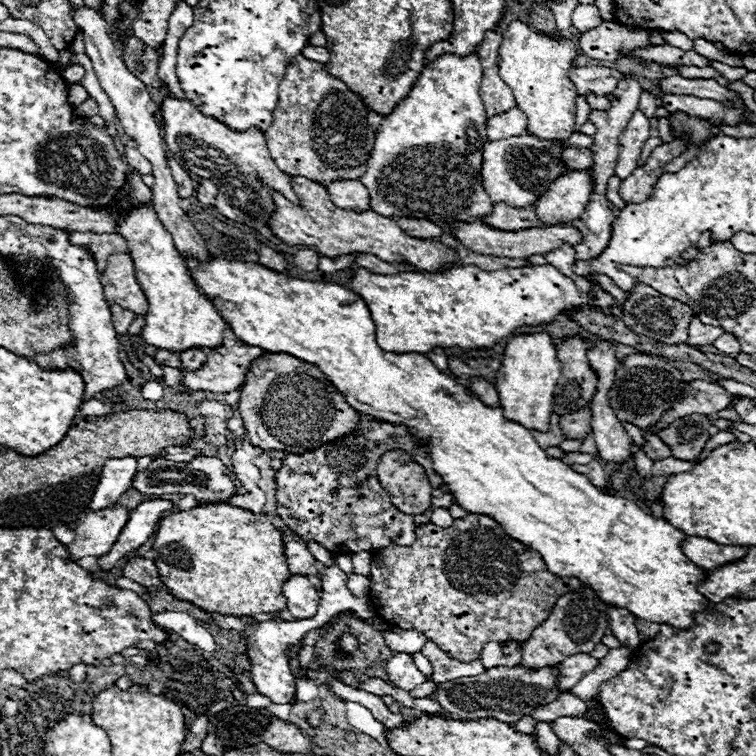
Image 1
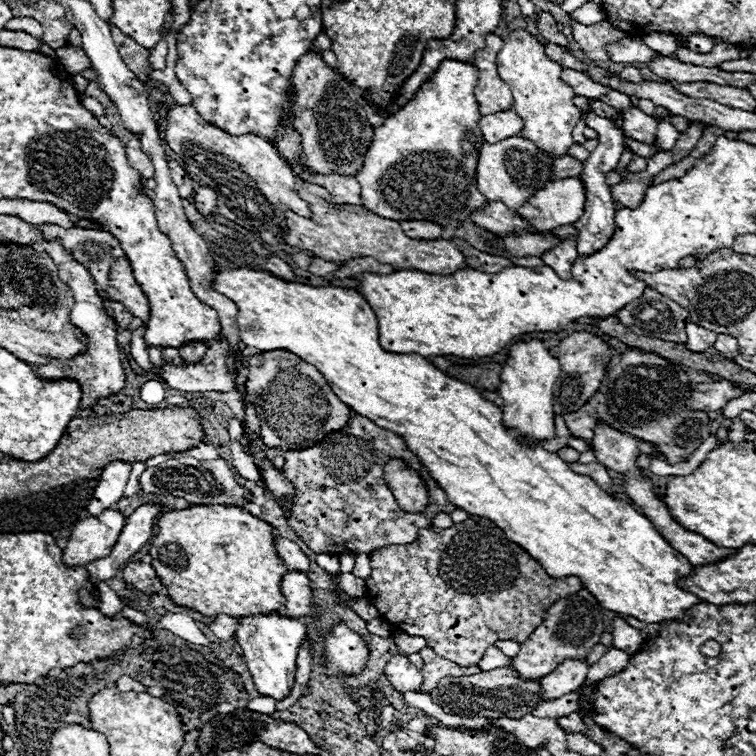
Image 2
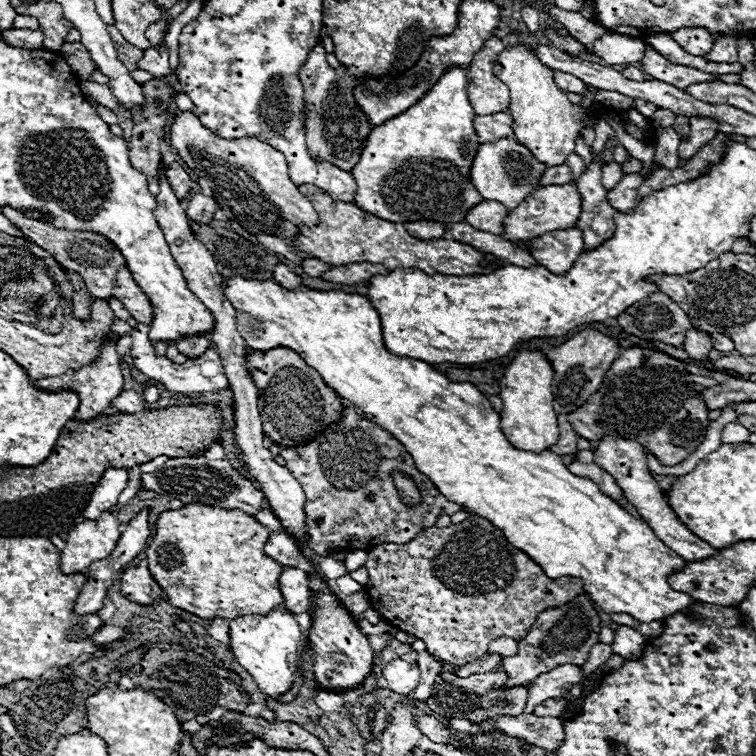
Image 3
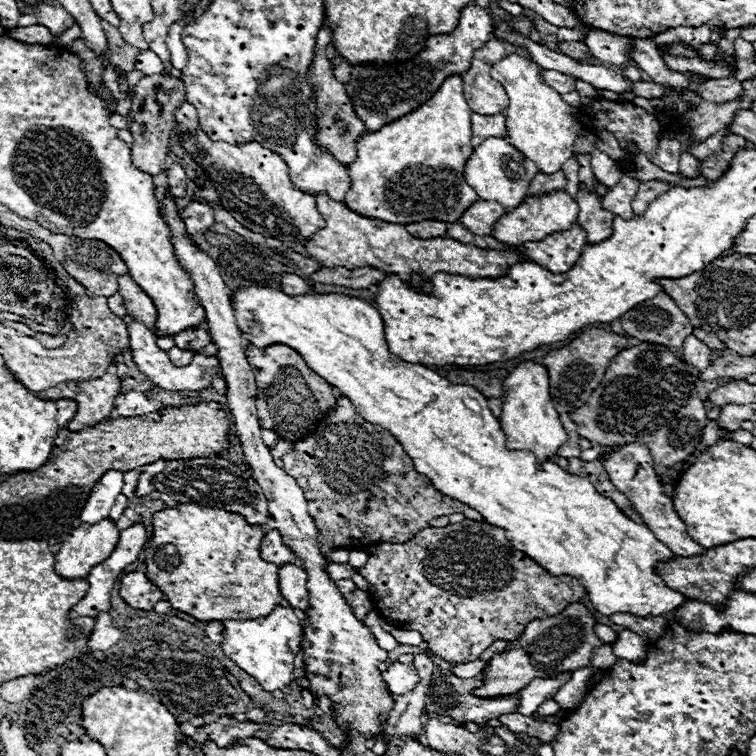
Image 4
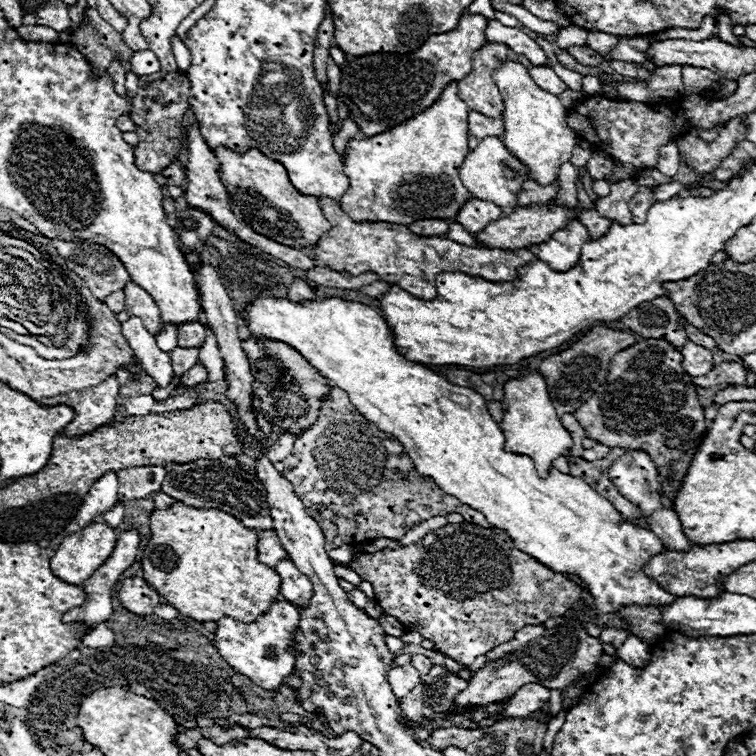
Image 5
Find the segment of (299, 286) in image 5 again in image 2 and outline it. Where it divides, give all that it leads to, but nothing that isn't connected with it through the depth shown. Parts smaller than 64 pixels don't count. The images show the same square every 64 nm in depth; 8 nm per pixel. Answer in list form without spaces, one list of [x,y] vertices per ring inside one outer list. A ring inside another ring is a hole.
[[[268,256],[268,258],[266,258],[266,270],[272,272],[274,276],[278,276],[278,278],[294,280],[294,272],[292,272],[290,266],[288,266],[282,258],[278,258],[278,256]]]

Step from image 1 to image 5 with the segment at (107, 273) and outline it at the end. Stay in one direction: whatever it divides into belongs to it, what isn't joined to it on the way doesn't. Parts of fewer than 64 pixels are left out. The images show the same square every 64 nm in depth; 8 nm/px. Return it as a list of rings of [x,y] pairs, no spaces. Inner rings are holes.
[[[128,282],[124,288],[126,294],[126,310],[130,316],[140,316],[144,326],[150,330],[162,330],[162,320],[160,320],[160,310],[154,304],[152,296],[142,290],[138,284]]]

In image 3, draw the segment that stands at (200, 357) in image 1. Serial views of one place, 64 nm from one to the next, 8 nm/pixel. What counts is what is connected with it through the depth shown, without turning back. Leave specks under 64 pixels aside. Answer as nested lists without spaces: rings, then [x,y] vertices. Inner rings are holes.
[[[204,334],[204,336],[188,336],[184,340],[178,340],[176,348],[180,350],[180,354],[184,354],[188,358],[202,356],[210,348],[210,336],[208,334]]]

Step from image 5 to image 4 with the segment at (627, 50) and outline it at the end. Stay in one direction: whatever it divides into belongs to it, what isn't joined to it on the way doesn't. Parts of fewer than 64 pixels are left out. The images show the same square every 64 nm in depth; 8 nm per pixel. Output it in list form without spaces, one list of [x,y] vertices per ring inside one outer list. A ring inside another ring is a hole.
[[[652,38],[648,40],[636,40],[636,50],[634,50],[634,62],[638,64],[640,70],[650,74],[650,78],[658,84],[668,84],[668,86],[678,86],[682,90],[688,90],[690,80],[696,78],[696,72],[674,72],[666,66],[666,62],[660,58],[658,48]]]

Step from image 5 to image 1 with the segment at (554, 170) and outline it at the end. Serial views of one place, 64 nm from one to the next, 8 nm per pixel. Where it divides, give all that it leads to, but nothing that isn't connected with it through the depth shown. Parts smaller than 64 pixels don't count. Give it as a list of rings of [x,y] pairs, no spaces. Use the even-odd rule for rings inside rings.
[[[514,20],[504,32],[498,68],[502,80],[512,88],[516,104],[528,116],[528,132],[538,138],[566,140],[576,120],[576,88],[568,78],[568,70],[578,58],[576,44],[564,36],[546,36],[528,24]]]

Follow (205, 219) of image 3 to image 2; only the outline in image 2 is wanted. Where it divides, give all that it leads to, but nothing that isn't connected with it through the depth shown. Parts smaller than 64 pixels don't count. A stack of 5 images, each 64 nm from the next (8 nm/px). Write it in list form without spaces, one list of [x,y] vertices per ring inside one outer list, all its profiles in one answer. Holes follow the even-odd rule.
[[[210,186],[196,188],[194,206],[196,206],[196,210],[198,210],[202,216],[212,214],[212,212],[216,210],[216,192],[214,192],[214,188],[210,188]]]

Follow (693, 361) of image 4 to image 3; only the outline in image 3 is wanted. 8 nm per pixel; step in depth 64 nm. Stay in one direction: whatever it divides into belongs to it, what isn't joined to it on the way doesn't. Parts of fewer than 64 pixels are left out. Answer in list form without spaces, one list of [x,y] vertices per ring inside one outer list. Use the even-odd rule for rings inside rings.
[[[690,328],[686,332],[686,340],[684,340],[684,350],[688,352],[690,358],[696,360],[704,360],[708,356],[708,352],[712,350],[712,336],[708,332]]]

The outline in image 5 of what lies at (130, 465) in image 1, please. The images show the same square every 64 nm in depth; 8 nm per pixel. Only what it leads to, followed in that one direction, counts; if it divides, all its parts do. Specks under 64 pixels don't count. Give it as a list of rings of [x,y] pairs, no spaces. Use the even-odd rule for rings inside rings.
[[[106,472],[104,476],[100,476],[100,480],[96,480],[90,486],[90,492],[86,494],[78,510],[76,522],[82,528],[92,524],[96,518],[104,516],[114,506],[116,500],[118,500],[118,476],[112,472]]]

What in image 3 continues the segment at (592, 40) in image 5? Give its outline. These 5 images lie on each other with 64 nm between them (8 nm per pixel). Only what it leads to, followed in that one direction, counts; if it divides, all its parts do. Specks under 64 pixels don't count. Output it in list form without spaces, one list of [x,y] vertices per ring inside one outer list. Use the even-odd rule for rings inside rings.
[[[608,34],[600,38],[596,44],[596,54],[606,60],[608,64],[634,64],[644,58],[646,46],[640,38]]]

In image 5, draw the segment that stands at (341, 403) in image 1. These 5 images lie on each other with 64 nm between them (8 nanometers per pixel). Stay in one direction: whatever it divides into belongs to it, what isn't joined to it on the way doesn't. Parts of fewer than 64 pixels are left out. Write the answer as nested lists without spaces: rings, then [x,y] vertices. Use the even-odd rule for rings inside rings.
[[[248,338],[242,348],[250,360],[250,372],[254,376],[254,396],[260,398],[260,410],[268,416],[272,426],[286,430],[288,434],[302,434],[310,428],[322,408],[324,398],[330,394],[328,380],[320,376],[292,346],[274,340]]]

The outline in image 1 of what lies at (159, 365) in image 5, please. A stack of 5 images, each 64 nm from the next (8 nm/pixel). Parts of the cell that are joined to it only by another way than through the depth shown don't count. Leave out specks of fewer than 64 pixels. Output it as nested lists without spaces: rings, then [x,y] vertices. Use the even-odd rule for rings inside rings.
[[[224,340],[220,348],[206,352],[206,364],[198,372],[184,372],[182,382],[190,390],[208,390],[226,394],[238,390],[248,372],[248,364],[262,356],[264,348],[252,348],[240,340]]]

